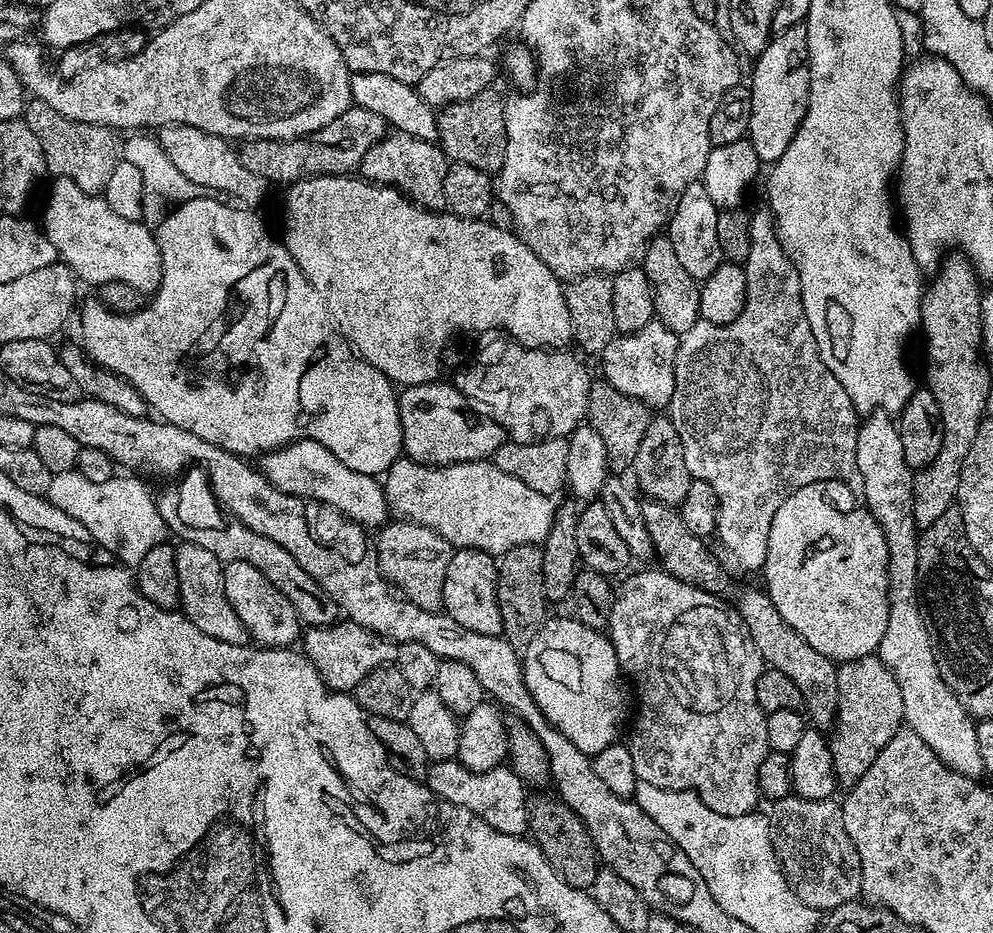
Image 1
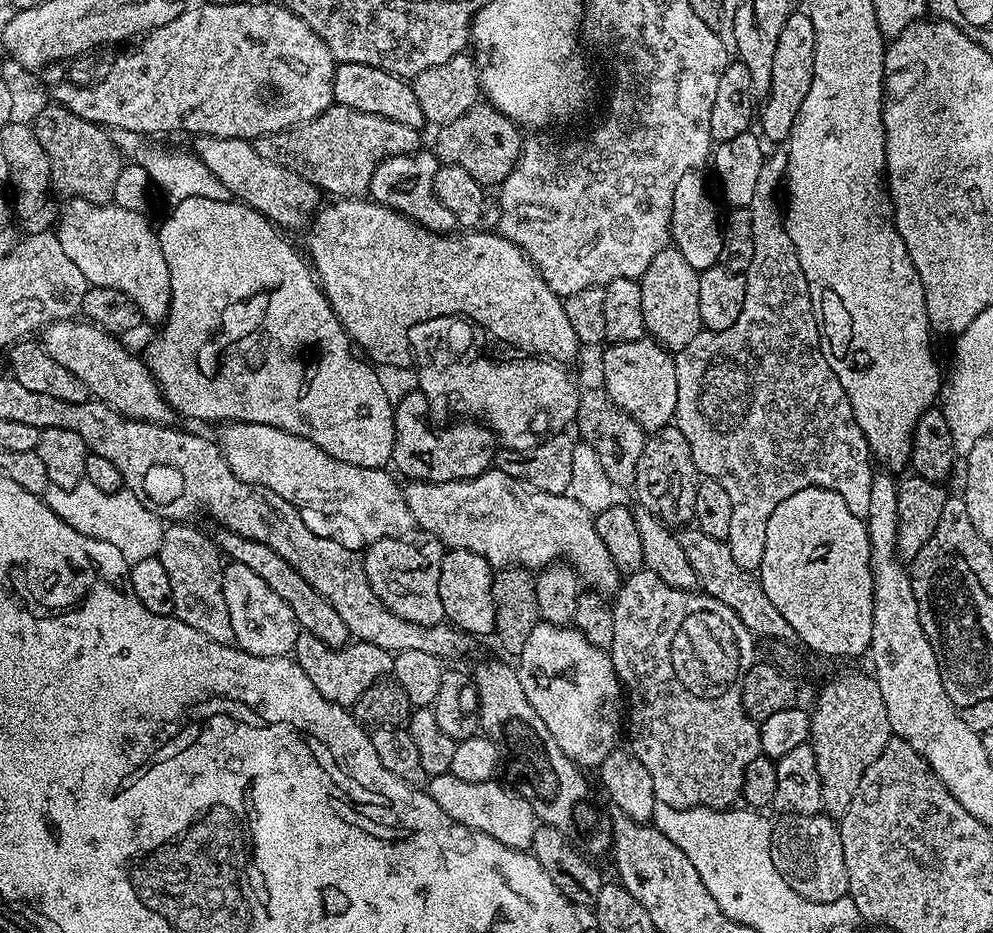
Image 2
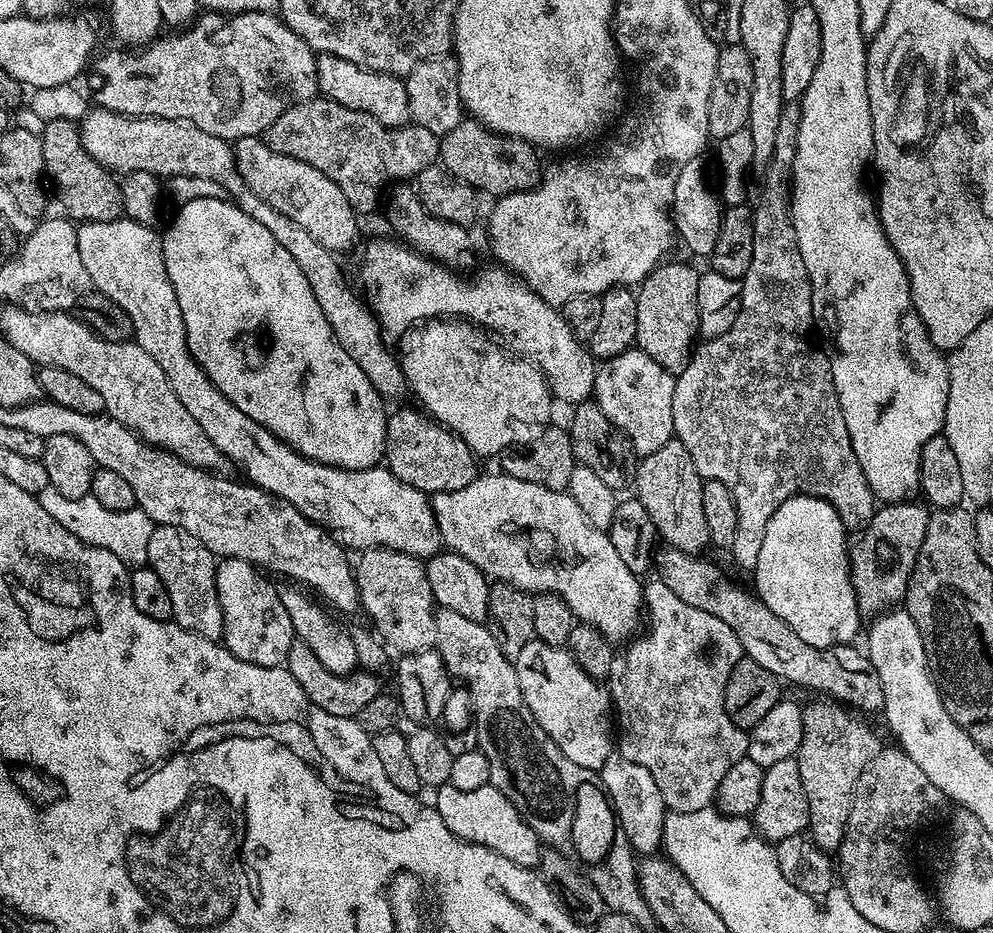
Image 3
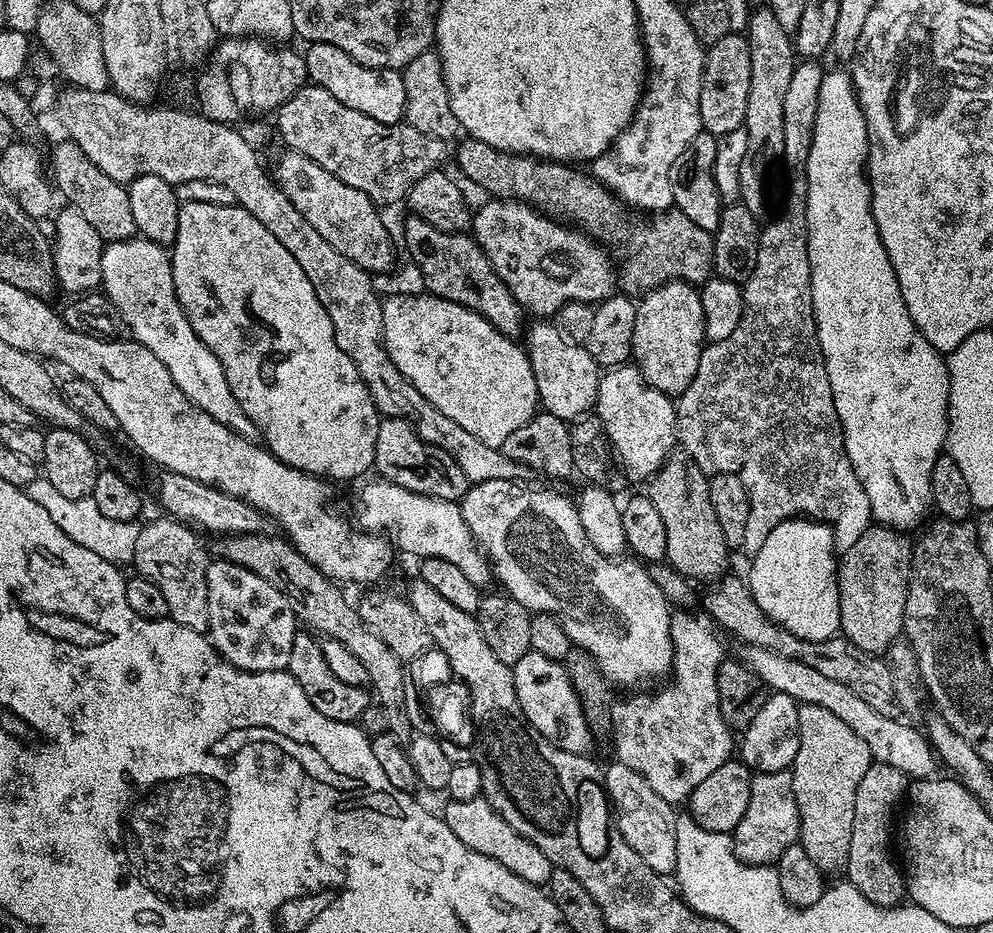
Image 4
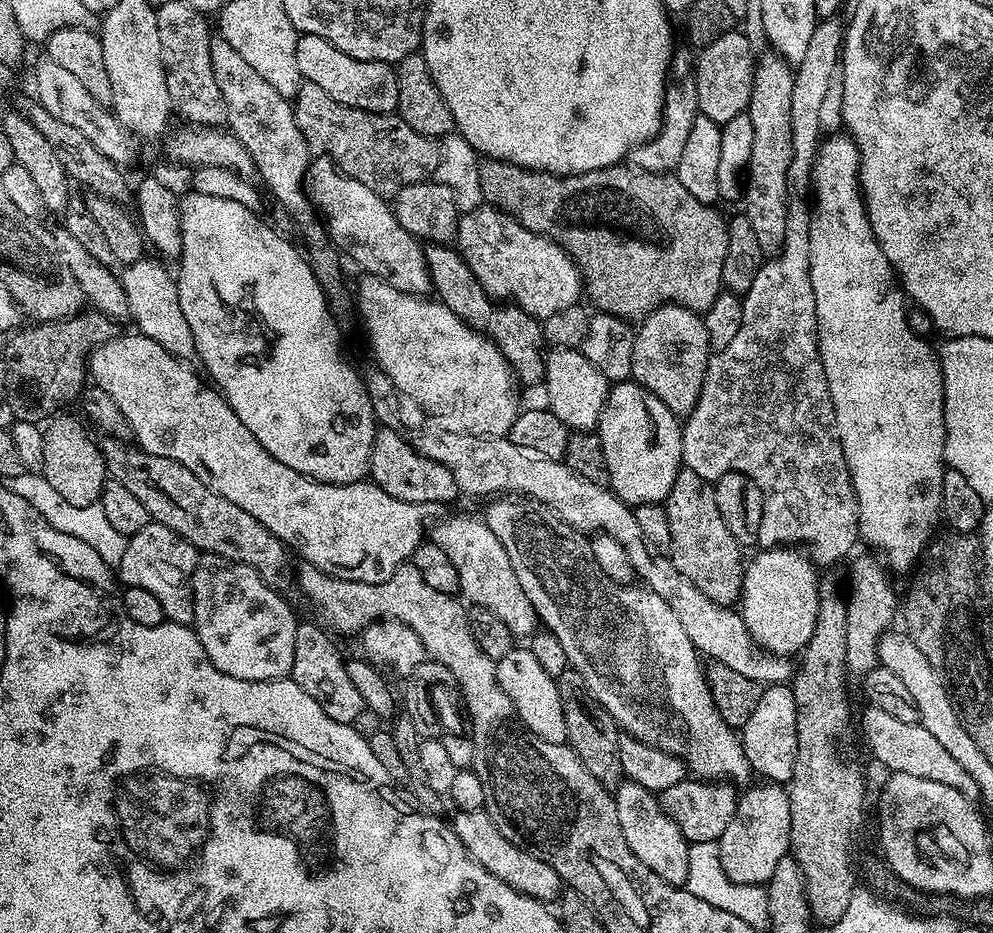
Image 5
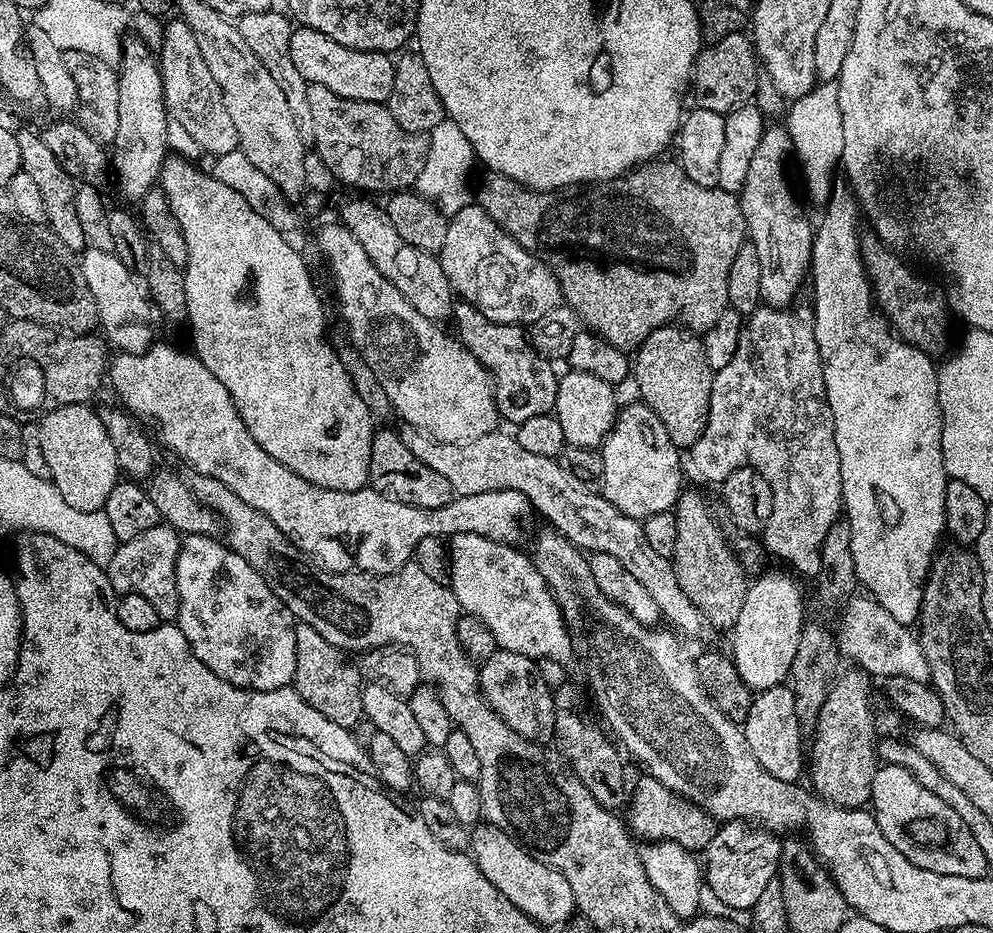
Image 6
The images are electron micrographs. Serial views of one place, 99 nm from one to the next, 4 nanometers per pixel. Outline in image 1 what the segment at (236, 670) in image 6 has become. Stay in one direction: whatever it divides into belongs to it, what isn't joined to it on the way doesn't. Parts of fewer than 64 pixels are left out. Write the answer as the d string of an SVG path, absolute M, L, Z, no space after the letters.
M250 562L224 564L224 585L226 598L230 598L230 606L234 606L234 614L242 618L242 626L246 626L249 637L257 645L266 648L286 648L297 643L302 632L300 616L294 610L294 606L290 606L290 598L279 592L274 582L268 581L262 575L262 570L254 570Z

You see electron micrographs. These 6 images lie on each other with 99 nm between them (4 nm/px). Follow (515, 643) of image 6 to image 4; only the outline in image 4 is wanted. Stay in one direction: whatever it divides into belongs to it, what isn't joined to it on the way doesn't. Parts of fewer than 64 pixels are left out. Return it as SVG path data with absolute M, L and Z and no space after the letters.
M375 479L362 485L356 496L355 523L363 531L377 534L396 532L394 540L397 545L416 544L421 557L433 556L454 562L454 566L458 566L470 582L481 586L493 583L492 565L488 563L488 557L476 537L470 534L470 526L466 526L466 518L462 518L457 501L414 494L389 480Z

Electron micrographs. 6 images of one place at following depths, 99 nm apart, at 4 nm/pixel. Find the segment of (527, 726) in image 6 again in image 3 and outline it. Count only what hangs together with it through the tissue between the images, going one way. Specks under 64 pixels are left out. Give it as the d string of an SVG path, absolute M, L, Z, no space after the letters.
M532 639L522 649L522 654L514 658L516 673L518 674L518 686L522 686L522 698L534 714L538 726L546 730L546 734L574 762L574 766L582 766L591 772L599 772L602 766L606 766L606 758L614 755L614 709L609 697L607 687L601 681L595 680L568 651L567 647L555 648L546 642Z

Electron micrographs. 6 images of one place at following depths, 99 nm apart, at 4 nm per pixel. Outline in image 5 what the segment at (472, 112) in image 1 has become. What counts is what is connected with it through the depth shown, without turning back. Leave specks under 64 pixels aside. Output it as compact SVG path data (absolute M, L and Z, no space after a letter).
M481 159L478 170L478 182L482 186L482 194L485 201L491 207L507 216L513 216L526 230L548 237L556 244L561 244L564 251L572 257L576 263L576 269L580 271L583 291L597 305L601 312L609 312L618 318L629 322L639 322L648 316L655 308L663 304L677 304L688 308L691 312L705 313L710 306L714 306L714 298L718 298L722 291L722 266L726 263L726 248L730 246L728 237L728 220L719 212L719 207L703 204L678 182L674 174L661 174L656 170L641 170L635 166L624 168L623 163L612 164L609 168L599 168L589 172L579 172L573 176L556 176L553 172L536 172L533 168L519 168L517 164L506 164L503 160Z

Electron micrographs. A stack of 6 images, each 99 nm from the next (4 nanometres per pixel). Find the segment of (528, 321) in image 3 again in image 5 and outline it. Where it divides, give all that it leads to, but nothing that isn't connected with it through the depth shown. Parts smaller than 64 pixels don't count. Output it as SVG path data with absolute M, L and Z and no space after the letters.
M558 348L547 353L542 388L548 391L546 407L572 432L591 432L600 423L610 382L575 348Z

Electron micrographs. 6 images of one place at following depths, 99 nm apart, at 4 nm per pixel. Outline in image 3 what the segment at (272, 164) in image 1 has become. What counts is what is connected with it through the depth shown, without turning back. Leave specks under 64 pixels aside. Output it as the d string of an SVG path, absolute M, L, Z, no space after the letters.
M317 94L300 104L292 104L278 118L278 122L268 127L263 139L270 150L301 159L326 174L326 177L338 184L357 214L375 210L376 203L379 200L381 203L382 193L385 191L384 184L392 186L397 182L415 181L416 175L426 170L426 166L437 163L440 154L440 137L430 134L430 130L414 123L403 128L387 128L382 126L382 122L378 122L378 118L362 110L350 110L350 106L342 106L323 94Z

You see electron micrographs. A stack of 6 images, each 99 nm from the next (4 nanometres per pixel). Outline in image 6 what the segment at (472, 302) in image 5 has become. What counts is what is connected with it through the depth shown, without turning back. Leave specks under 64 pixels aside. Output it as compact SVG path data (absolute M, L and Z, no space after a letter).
M453 303L451 319L456 320L455 335L462 347L470 352L488 372L492 381L493 394L496 397L496 409L499 415L509 420L512 426L526 422L526 418L538 418L538 414L549 414L556 407L558 394L558 372L551 368L549 361L532 347L529 333L518 324L499 324L490 322L473 304Z

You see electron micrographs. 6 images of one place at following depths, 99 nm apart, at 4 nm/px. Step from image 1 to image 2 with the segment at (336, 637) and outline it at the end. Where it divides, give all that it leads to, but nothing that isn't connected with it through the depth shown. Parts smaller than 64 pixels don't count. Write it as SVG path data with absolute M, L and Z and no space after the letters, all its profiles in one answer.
M301 630L295 646L292 647L291 655L296 664L302 666L306 678L310 678L310 682L314 682L314 690L318 690L318 694L322 694L322 698L341 706L356 704L358 698L362 698L362 694L366 690L370 690L370 686L374 686L374 682L392 676L393 653L382 650L382 646L370 646L370 642L362 642L361 640L349 642L343 648L331 648L326 646L326 642L314 638L314 634Z

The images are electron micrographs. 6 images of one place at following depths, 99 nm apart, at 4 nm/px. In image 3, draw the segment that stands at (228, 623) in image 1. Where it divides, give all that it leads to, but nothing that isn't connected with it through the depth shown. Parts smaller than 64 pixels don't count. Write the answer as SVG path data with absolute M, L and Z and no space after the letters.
M157 524L154 534L150 534L147 567L152 568L158 578L162 578L170 594L172 620L194 634L202 634L202 638L220 642L224 639L224 623L216 589L217 563L217 557L206 550L206 546L202 546L194 534L186 534L186 530L178 526Z

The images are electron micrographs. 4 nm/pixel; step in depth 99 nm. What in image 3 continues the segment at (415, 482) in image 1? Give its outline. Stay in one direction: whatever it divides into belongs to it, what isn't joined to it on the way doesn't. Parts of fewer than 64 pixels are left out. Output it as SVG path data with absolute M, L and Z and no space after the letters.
M480 474L470 486L462 486L462 490L435 493L430 503L443 543L451 551L470 558L493 581L512 584L529 594L558 594L579 623L594 626L609 642L631 641L641 631L644 606L641 577L626 567L626 562L614 551L614 542L610 542L607 531L593 526L567 491L555 492L503 474Z

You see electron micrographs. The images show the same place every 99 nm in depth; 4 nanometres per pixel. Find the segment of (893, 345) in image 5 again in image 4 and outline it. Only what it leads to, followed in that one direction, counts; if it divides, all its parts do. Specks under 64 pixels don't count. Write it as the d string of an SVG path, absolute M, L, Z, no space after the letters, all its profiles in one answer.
M825 71L822 87L818 89L814 138L804 167L808 179L804 217L808 223L816 337L830 378L834 410L838 410L844 431L844 449L854 466L854 474L858 474L858 482L862 482L862 490L866 490L866 498L870 498L873 521L885 528L919 529L929 519L928 512L933 511L930 474L934 462L946 448L950 374L947 359L922 338L910 318L910 310L906 310L906 302L902 302L894 266L890 266L886 246L882 246L882 238L878 238L878 226L872 217L867 163L868 127L852 84L852 73Z

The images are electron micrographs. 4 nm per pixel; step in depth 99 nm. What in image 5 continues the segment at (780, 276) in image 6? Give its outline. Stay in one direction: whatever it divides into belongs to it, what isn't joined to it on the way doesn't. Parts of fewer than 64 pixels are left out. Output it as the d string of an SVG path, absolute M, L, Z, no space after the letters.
M764 50L759 53L754 74L754 86L748 103L748 117L754 125L754 147L744 181L743 211L754 226L758 242L766 254L779 252L786 234L787 171L792 157L790 130L790 97L794 91L794 68L777 52Z

